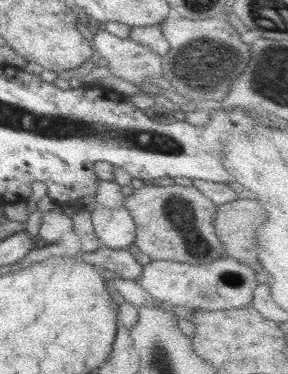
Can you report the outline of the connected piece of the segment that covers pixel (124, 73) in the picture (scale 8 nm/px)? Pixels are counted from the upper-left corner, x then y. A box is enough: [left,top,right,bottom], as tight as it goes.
[92,28,161,87]

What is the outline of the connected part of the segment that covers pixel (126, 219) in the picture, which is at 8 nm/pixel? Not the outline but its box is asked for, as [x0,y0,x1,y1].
[91,204,136,250]

